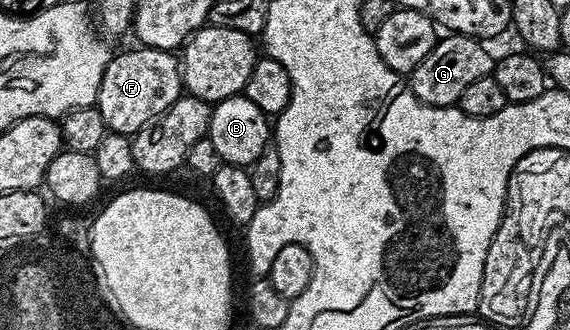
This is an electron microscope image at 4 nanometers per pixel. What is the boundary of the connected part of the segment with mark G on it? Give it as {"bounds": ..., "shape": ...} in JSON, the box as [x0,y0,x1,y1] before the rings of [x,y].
{"bounds":[407,34,495,107],"shape":[[[446,34],[438,38],[437,44],[419,61],[417,68],[407,79],[407,86],[420,103],[432,107],[451,107],[463,97],[463,89],[479,81],[479,77],[492,75],[495,66],[495,55],[488,51],[486,44],[471,35]]]}

